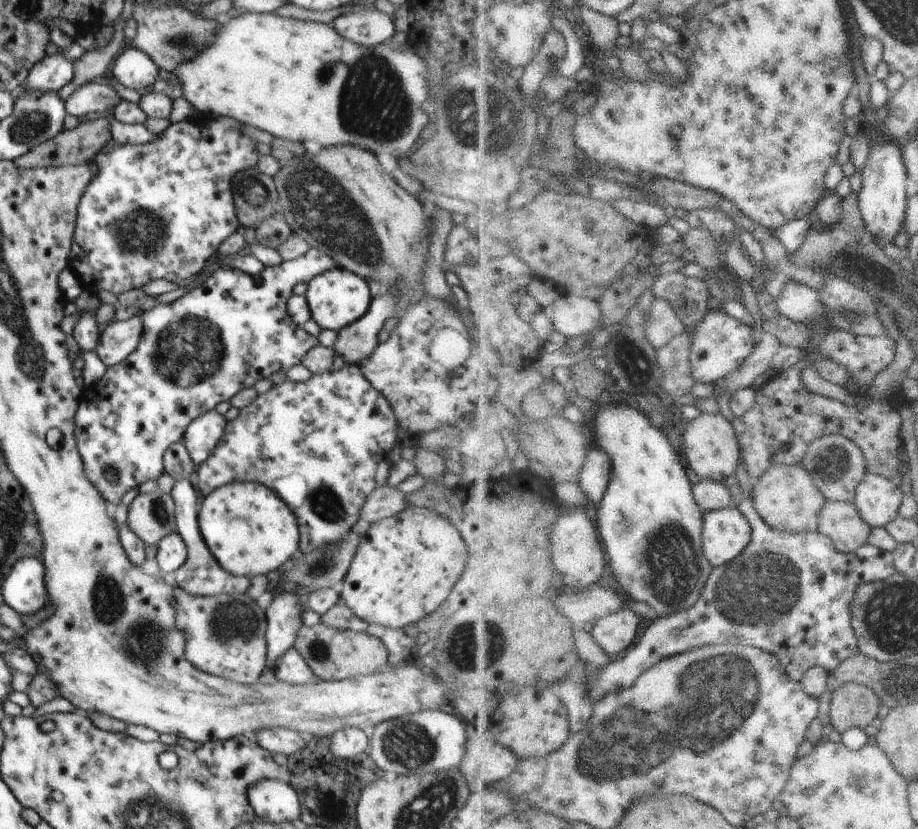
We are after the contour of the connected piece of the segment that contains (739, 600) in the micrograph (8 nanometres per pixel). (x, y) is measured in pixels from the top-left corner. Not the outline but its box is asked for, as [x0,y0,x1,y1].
[589,497,899,704]

